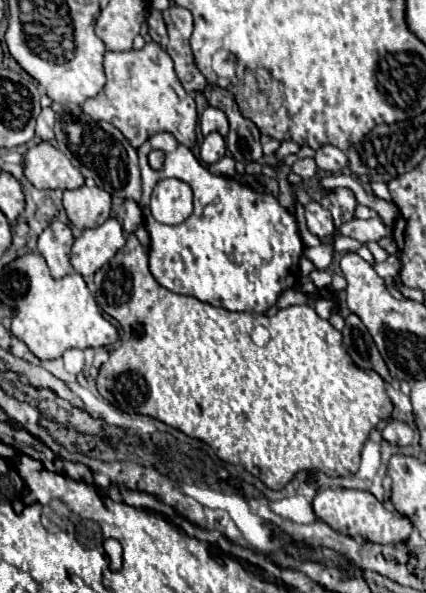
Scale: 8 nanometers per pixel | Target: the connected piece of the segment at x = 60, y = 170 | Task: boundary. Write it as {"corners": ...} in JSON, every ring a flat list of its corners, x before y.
{"corners":[[38,143,24,153,24,175,36,189,78,189,84,183,82,173,52,143]]}

